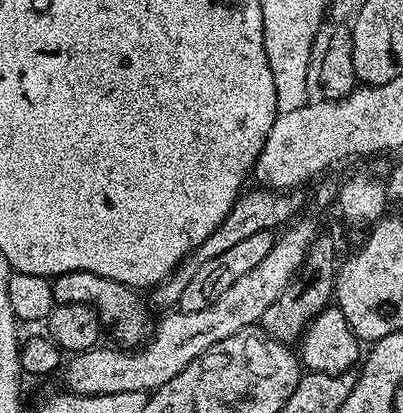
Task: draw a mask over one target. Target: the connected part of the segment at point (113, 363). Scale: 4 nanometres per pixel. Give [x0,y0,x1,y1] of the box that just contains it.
[62,220,317,397]

